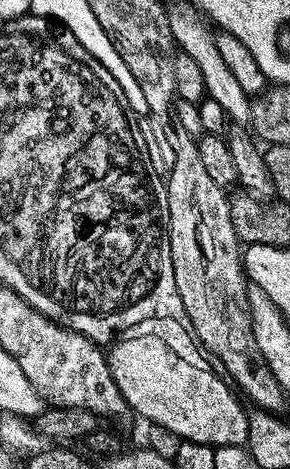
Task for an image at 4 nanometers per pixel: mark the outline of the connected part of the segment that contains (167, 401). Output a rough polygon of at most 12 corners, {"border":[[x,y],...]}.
{"border":[[160,341],[113,356],[124,404],[181,441],[249,443],[222,378]]}

